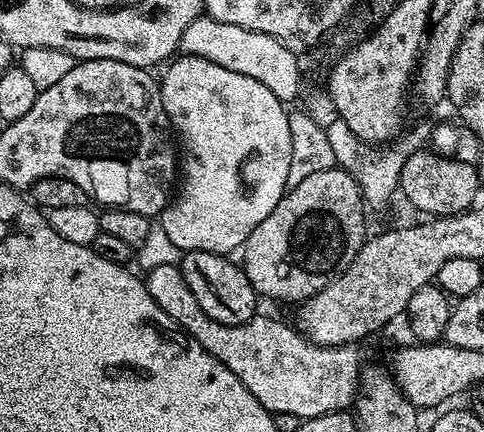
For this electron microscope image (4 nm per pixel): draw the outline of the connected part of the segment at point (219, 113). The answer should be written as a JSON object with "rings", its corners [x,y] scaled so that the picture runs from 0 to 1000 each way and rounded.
{"rings":[[[376,125],[362,132],[341,162],[343,174],[331,181],[339,259],[351,273],[374,354],[376,347],[384,354],[380,403],[384,394],[386,412],[378,421],[374,414],[351,475],[335,488],[331,521],[355,553],[355,565],[378,583],[419,579],[473,590],[475,579],[490,581],[498,572],[521,528],[570,481],[593,442],[589,419],[603,340],[593,248],[562,222],[537,185],[496,176],[496,167],[455,157],[455,148],[438,148],[438,139],[413,130]]]}

